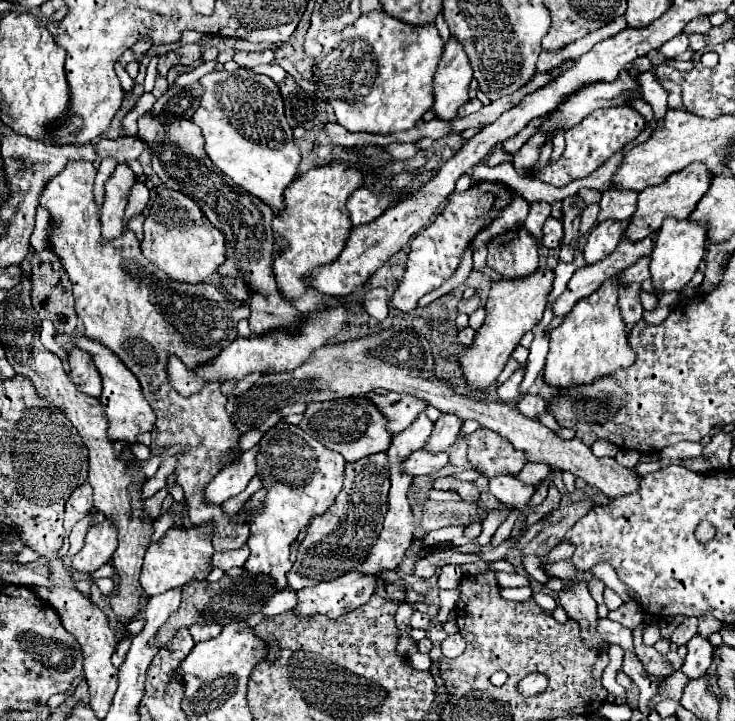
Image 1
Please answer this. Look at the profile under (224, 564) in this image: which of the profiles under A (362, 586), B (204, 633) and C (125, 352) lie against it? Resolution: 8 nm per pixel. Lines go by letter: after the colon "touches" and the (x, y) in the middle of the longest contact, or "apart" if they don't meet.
A: apart
B: apart
C: touches (230, 549)

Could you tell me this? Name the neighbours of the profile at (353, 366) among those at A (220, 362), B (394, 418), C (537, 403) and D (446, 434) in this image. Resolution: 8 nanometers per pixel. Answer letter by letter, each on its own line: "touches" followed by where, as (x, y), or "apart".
A: touches (300, 365)
B: touches (397, 393)
C: touches (523, 414)
D: touches (453, 414)

